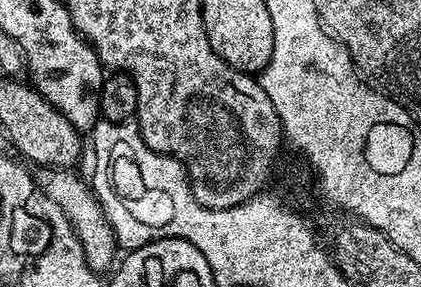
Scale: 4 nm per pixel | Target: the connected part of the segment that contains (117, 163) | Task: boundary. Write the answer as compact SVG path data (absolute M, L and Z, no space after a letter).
M98 120L91 130L91 136L93 136L93 181L91 180L91 188L105 211L105 217L111 223L118 246L122 250L128 251L137 249L140 245L145 245L156 237L182 237L184 240L191 237L191 235L184 235L184 233L189 233L189 225L185 225L185 223L189 223L189 219L193 219L195 213L209 209L197 201L191 201L191 195L187 195L187 187L185 189L185 199L187 199L185 207L181 203L183 199L175 199L171 195L171 191L155 187L159 183L161 175L165 177L163 179L165 187L175 187L179 179L182 179L181 183L183 183L183 179L187 176L184 167L174 157L168 157L166 153L153 153L151 147L147 147L147 143L143 143L141 132L137 130L137 126L132 120Z

